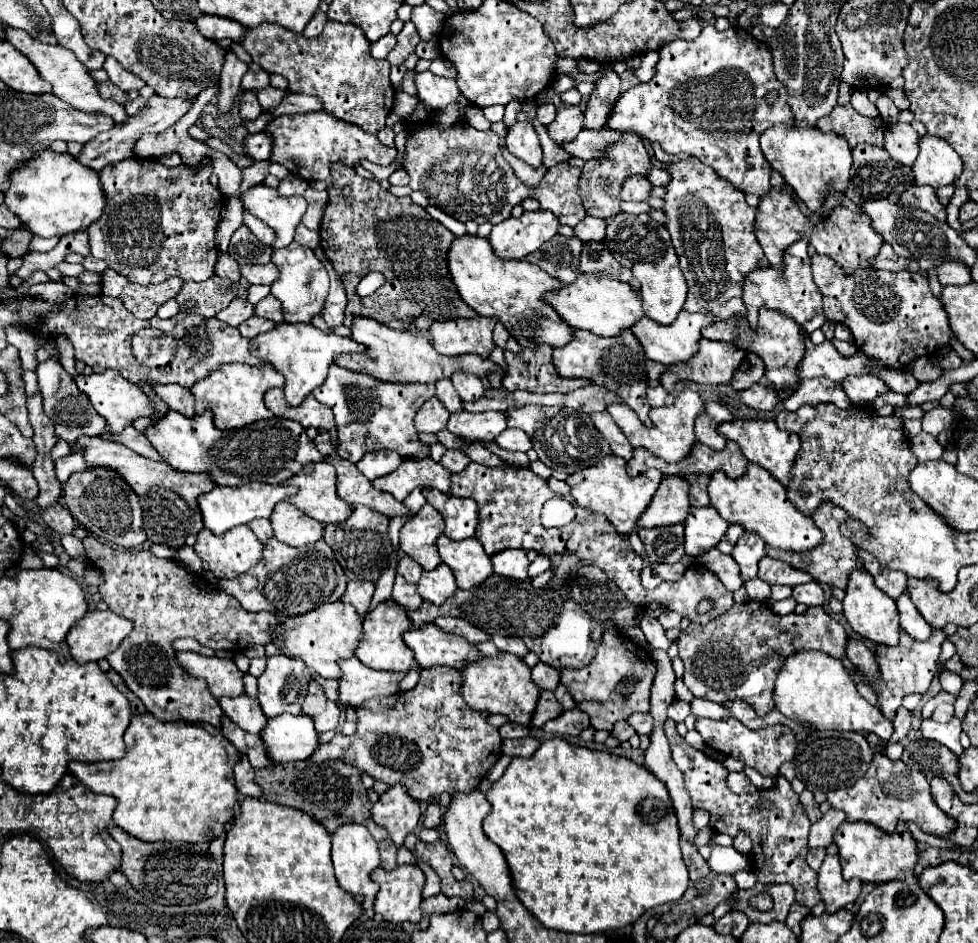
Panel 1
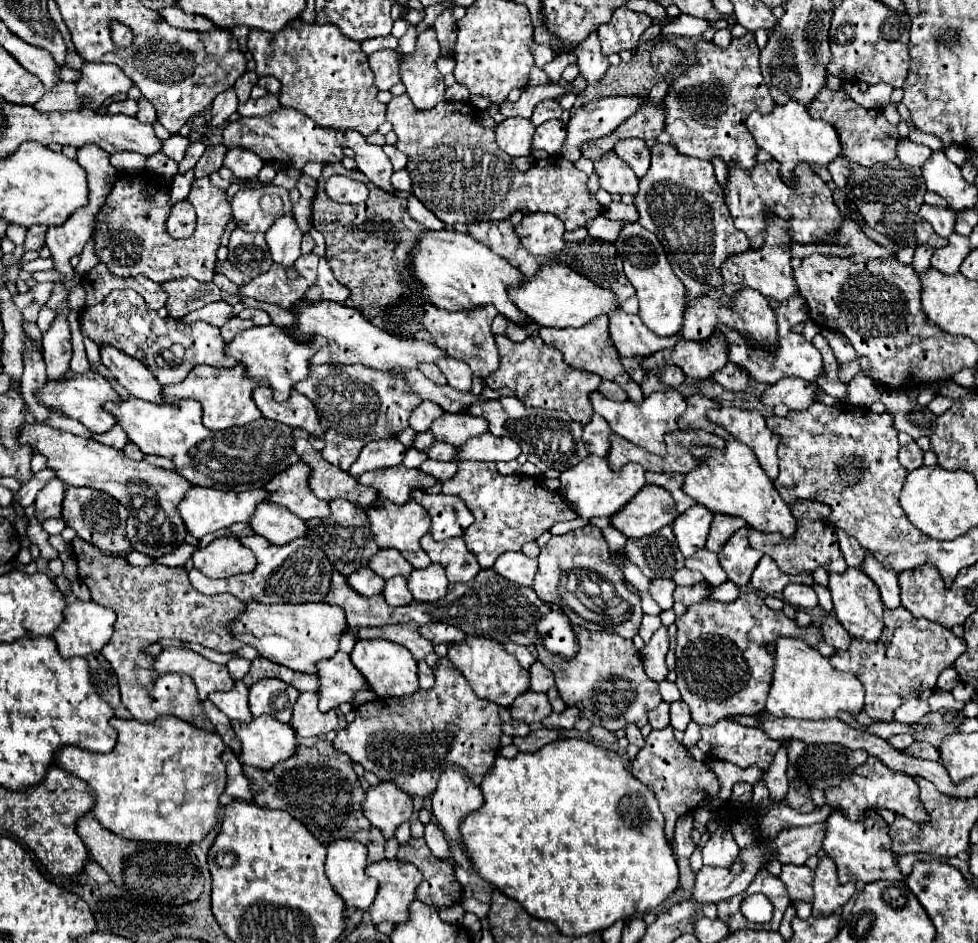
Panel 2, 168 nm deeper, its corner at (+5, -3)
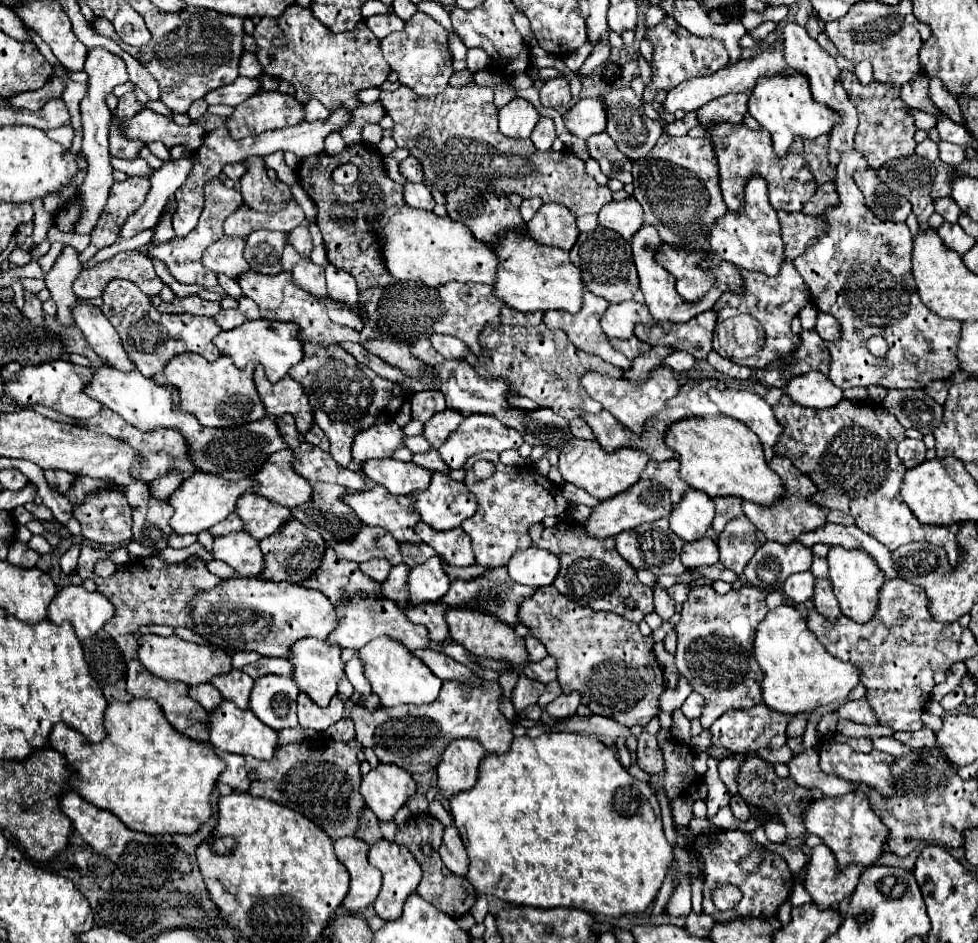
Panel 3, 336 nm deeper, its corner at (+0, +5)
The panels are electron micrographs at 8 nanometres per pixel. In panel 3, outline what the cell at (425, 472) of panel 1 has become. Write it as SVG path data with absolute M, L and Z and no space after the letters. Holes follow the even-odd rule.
M371 459L363 463L363 473L377 485L383 485L393 495L409 495L417 489L427 489L431 471L421 469L415 463L403 463L397 459Z

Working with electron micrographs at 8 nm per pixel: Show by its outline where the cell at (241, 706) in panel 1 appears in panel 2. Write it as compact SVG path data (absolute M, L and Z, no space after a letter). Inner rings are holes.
M236 681L234 687L226 693L210 693L208 699L228 717L228 719L236 719L236 721L248 721L250 715L250 707L248 707L248 687L242 681Z

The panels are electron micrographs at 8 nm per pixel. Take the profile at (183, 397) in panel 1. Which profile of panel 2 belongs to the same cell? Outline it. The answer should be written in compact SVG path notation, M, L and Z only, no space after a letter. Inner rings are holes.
M110 345L100 347L100 357L102 357L102 365L108 367L114 379L122 387L126 387L134 397L152 403L164 401L160 383L154 379L154 375L150 375L148 367L140 359L132 359L130 355Z

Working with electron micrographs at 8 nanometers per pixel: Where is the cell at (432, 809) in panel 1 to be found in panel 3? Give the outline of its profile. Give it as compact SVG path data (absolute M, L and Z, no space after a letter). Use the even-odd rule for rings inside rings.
M453 825L445 827L445 831L443 831L443 843L439 847L439 855L441 855L447 869L451 869L455 875L465 877L467 865L469 865L467 853L465 853L465 847L461 843L461 835Z

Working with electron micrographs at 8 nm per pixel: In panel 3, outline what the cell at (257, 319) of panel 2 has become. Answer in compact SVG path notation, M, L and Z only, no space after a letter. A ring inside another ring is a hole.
M241 297L241 299L239 299L239 311L241 311L247 319L261 319L259 307L255 307L255 303L251 303L251 299L247 299L247 297Z

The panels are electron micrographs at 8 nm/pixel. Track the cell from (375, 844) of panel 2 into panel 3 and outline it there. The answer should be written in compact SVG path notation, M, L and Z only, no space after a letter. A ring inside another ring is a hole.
M363 809L363 819L361 819L361 825L359 825L357 837L363 839L369 845L379 843L383 839L383 835L379 831L379 819L373 815L371 809Z

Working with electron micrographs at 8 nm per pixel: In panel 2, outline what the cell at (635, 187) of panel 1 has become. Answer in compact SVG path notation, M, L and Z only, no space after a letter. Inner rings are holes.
M608 153L606 157L594 161L594 173L600 179L600 187L608 193L638 193L638 177L634 171L630 171L630 165L622 163L622 159L618 159L614 153Z

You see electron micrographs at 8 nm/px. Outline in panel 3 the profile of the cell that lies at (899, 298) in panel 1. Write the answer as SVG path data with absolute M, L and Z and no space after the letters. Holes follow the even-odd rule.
M779 23L779 33L787 63L795 71L803 71L803 75L807 75L813 99L825 107L831 107L841 117L841 123L835 127L829 139L829 147L841 153L835 179L841 203L823 215L829 223L829 231L793 261L795 269L809 285L813 305L819 311L831 313L843 329L841 339L827 345L831 353L831 371L827 377L841 389L859 385L923 389L929 381L949 379L959 369L955 349L959 345L961 323L941 319L921 303L915 279L911 275L913 239L909 227L905 223L875 217L863 203L863 193L857 189L853 173L861 169L865 171L869 165L863 153L855 149L853 135L857 131L857 111L839 83L835 59L829 57L817 41L809 39L807 31L797 23ZM873 335L885 337L889 345L883 359L873 357L865 347L867 339Z

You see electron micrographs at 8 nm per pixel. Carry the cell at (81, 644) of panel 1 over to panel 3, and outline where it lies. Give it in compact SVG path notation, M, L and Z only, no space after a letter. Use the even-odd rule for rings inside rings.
M75 585L63 587L63 589L55 595L55 599L51 601L51 605L49 605L49 621L53 621L55 625L59 625L59 623L63 623L63 621L69 621L69 623L75 627L75 633L77 633L79 641L95 635L113 615L115 615L113 603L111 603L105 595L101 595L99 591L93 591L93 593L91 593L91 591L87 591L85 587L81 587L81 585L79 585L79 587L75 587Z

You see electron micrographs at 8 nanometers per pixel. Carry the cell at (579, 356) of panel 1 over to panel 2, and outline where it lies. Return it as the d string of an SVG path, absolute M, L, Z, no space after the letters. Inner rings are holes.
M598 315L596 319L592 319L590 323L586 323L584 327L578 327L578 329L554 329L554 327L540 327L538 335L558 347L558 351L564 355L566 363L570 363L572 367L582 367L586 371L594 371L598 373L602 379L608 379L608 381L614 381L618 383L630 397L630 401L634 403L640 403L640 399L644 397L642 395L642 389L638 383L634 383L630 379L630 375L624 371L622 363L620 363L620 355L618 351L614 351L614 345L610 343L610 335L608 335L608 315Z

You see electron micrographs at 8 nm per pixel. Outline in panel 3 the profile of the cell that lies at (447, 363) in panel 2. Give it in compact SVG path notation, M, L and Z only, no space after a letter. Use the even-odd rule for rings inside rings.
M433 333L431 335L431 343L435 347L437 353L441 353L445 359L465 359L465 355L469 353L469 349L465 347L463 341L451 337L451 335L439 335L439 333Z

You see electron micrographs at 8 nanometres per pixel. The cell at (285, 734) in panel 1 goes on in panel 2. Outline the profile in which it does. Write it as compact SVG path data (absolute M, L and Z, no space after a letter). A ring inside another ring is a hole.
M256 717L248 723L232 721L232 729L242 743L240 751L234 753L244 765L270 769L294 755L296 733L290 725L274 723L270 717Z

